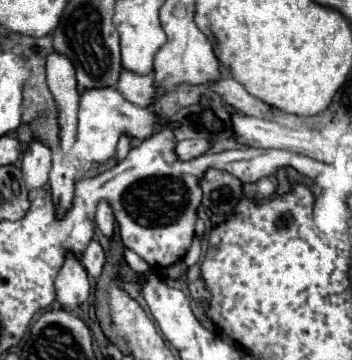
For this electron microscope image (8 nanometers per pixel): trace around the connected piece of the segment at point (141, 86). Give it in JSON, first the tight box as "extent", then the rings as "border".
{"extent":[116,68,154,106],"border":[[[122,68],[116,90],[136,106],[150,106],[154,96],[152,74],[136,74],[132,70]]]}

